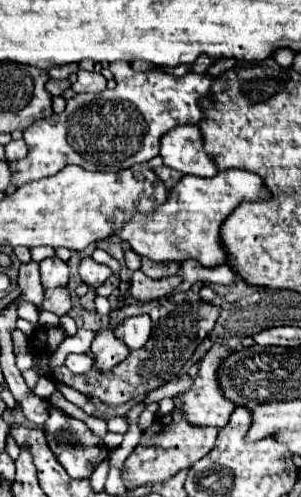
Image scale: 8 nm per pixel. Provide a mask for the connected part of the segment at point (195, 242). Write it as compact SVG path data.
M226 169L218 175L204 179L194 175L184 175L168 195L162 207L150 211L150 215L134 215L128 223L122 225L118 237L128 241L128 245L142 257L148 257L156 263L166 261L186 261L196 259L204 267L224 265L226 251L220 245L220 225L242 201L262 201L270 199L262 179L256 173L242 169Z

